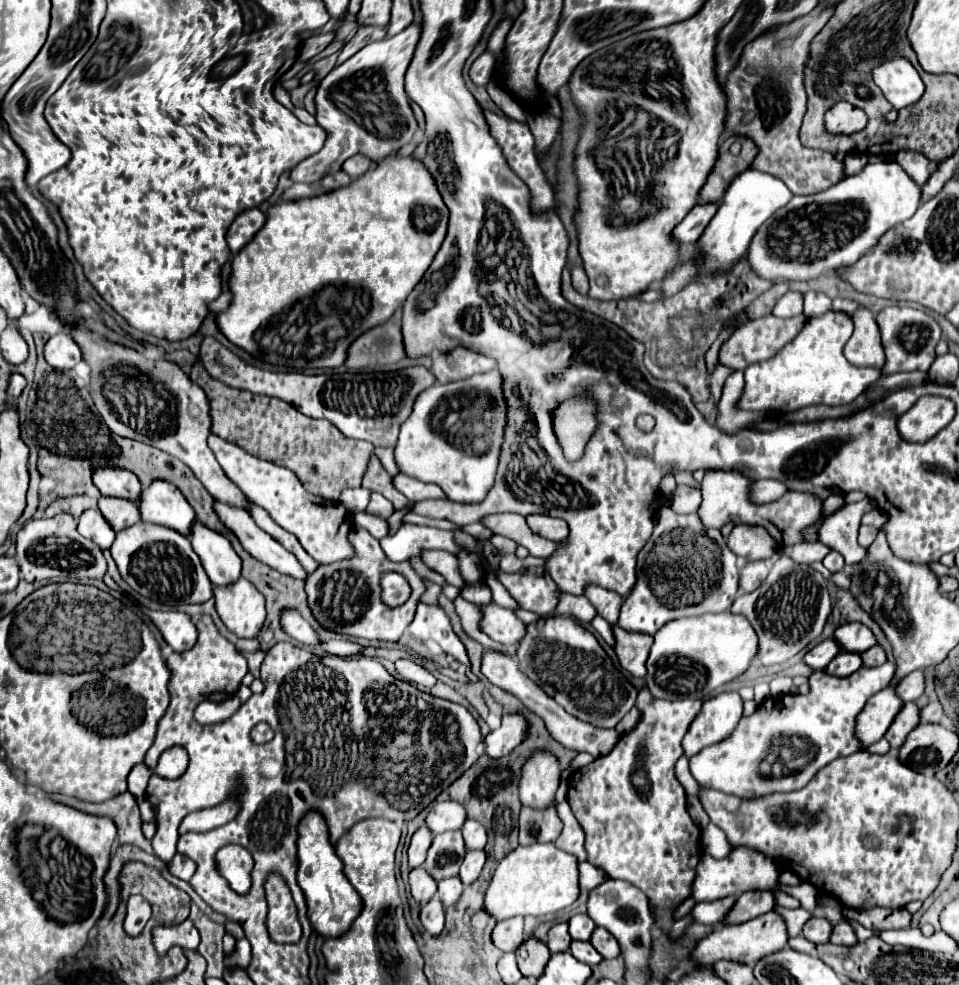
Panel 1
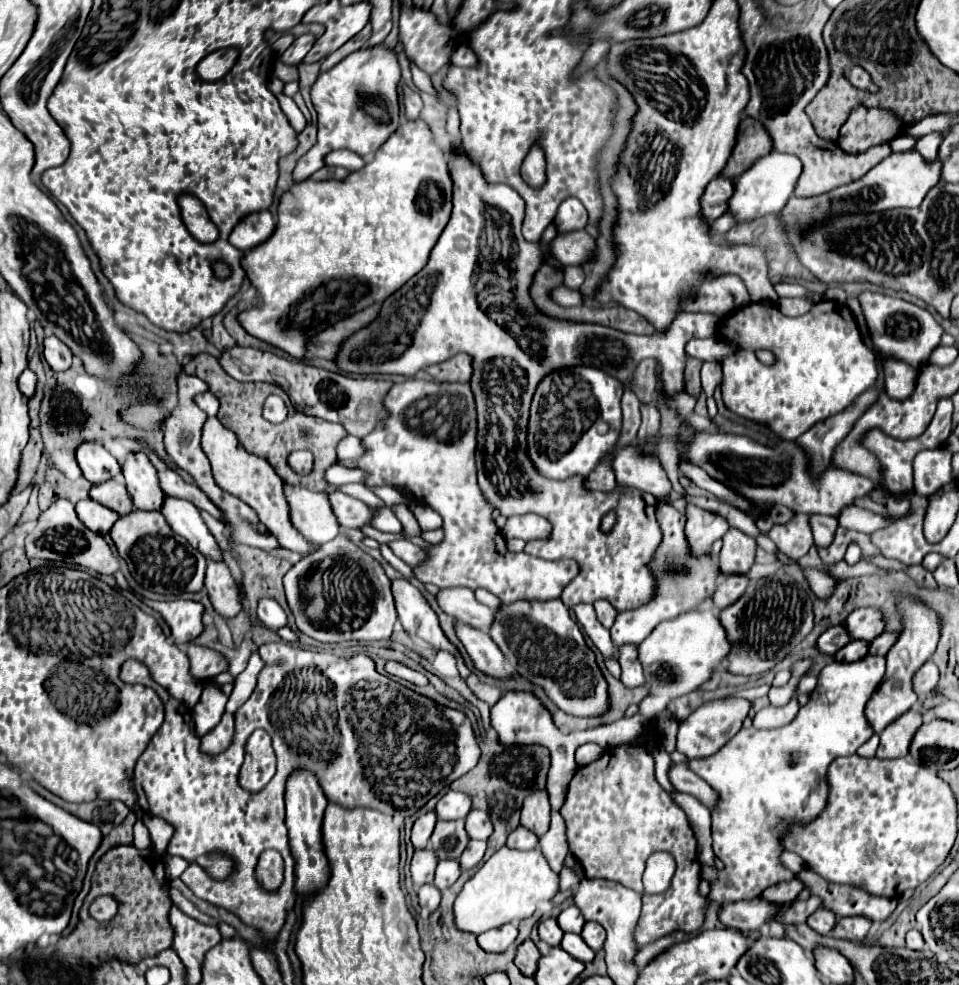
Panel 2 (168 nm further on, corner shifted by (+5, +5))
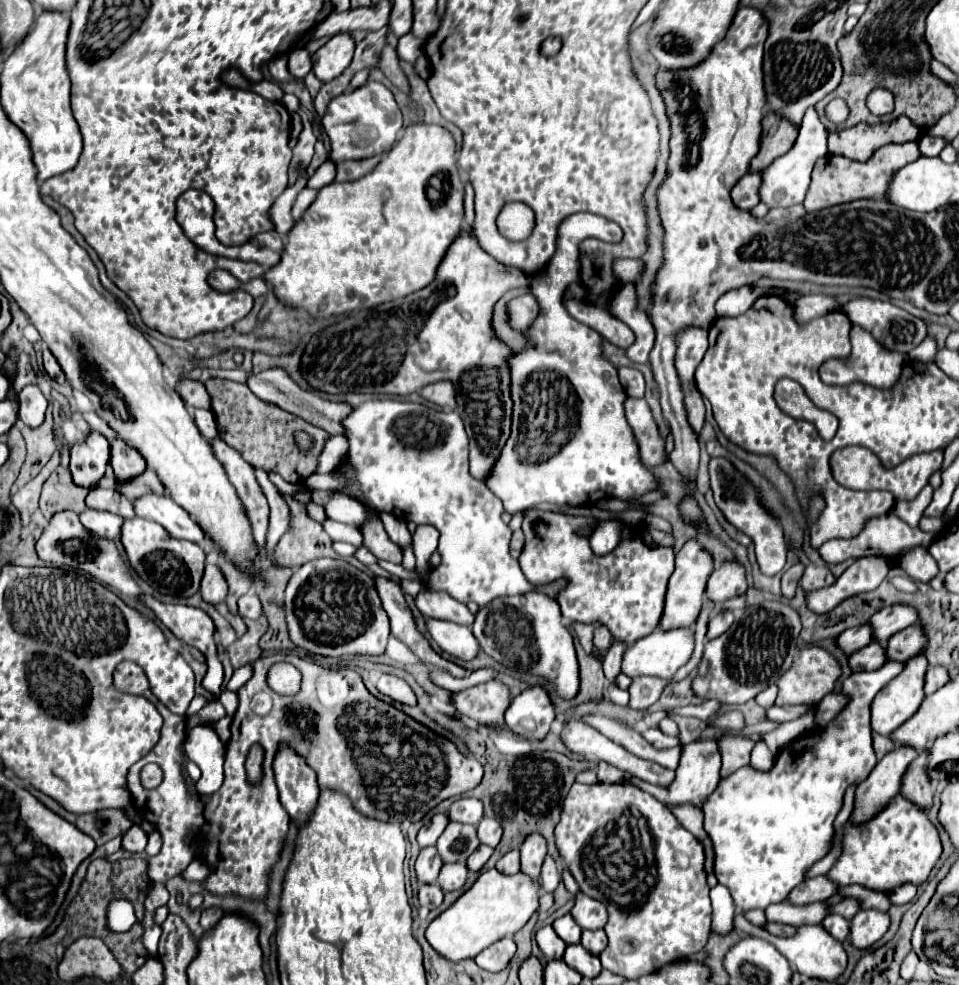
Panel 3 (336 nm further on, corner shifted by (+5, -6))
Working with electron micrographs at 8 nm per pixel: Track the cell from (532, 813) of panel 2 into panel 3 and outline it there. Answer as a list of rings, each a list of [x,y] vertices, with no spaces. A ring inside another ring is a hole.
[[[530,833],[524,839],[522,847],[520,847],[520,855],[522,855],[520,857],[520,863],[522,863],[522,869],[520,871],[524,871],[526,875],[538,879],[540,877],[542,861],[546,857],[546,851],[548,851],[548,847],[546,847],[544,837],[540,833]]]

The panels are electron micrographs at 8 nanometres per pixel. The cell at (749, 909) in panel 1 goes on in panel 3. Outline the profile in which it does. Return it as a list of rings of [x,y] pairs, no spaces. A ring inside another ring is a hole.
[[[814,877],[814,879],[802,881],[796,889],[792,889],[786,901],[792,905],[808,905],[808,903],[816,903],[832,897],[834,891],[836,891],[836,885],[832,881],[828,881],[826,877]]]

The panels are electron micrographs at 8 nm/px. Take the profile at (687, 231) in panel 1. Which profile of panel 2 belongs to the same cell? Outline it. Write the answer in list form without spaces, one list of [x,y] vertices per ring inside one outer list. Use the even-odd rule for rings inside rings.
[[[716,178],[708,184],[704,198],[702,198],[702,210],[704,216],[716,220],[728,210],[728,200],[734,194],[734,182],[730,178]]]

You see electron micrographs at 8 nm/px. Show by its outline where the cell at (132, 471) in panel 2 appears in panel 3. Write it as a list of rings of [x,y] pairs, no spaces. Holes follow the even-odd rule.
[[[114,441],[110,447],[110,467],[114,471],[114,477],[124,483],[132,477],[138,477],[138,473],[144,473],[148,469],[144,457],[134,449],[128,447],[124,441]]]

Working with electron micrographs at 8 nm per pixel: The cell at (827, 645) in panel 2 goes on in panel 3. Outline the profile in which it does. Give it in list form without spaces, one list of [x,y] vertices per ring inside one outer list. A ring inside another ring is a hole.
[[[860,625],[860,627],[846,629],[846,631],[836,639],[836,645],[838,645],[846,655],[852,655],[856,649],[868,645],[870,641],[872,641],[872,629],[870,629],[870,625]]]

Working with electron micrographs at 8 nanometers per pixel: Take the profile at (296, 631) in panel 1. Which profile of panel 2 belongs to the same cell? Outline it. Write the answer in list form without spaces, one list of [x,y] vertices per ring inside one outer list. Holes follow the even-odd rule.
[[[260,598],[256,614],[270,630],[278,630],[278,628],[286,626],[286,612],[280,608],[280,604],[276,600]]]

